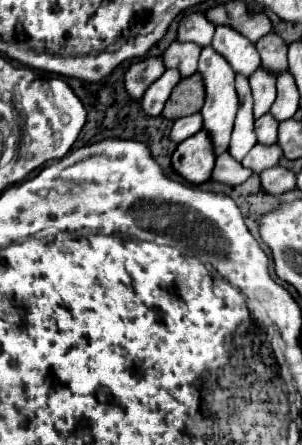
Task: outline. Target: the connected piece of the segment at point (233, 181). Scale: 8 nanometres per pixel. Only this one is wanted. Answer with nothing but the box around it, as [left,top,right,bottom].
[211,152,251,186]

